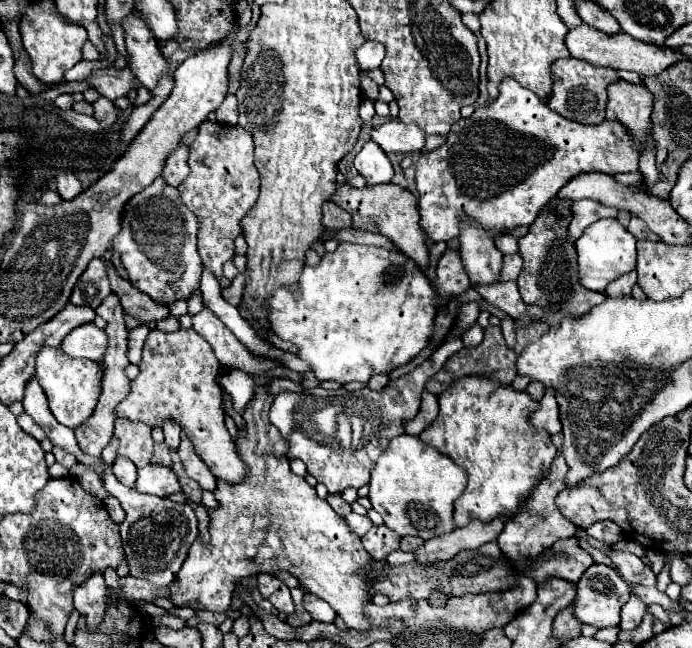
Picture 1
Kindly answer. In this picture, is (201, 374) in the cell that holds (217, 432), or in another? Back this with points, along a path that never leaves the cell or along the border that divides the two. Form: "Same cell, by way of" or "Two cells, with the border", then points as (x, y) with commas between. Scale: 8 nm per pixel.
Same cell, by way of (211, 403)

